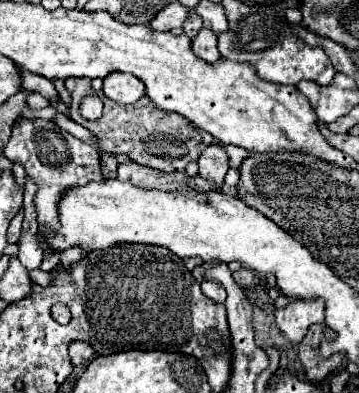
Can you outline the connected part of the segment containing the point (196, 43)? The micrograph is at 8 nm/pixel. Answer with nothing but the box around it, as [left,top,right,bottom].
[193,27,221,63]

